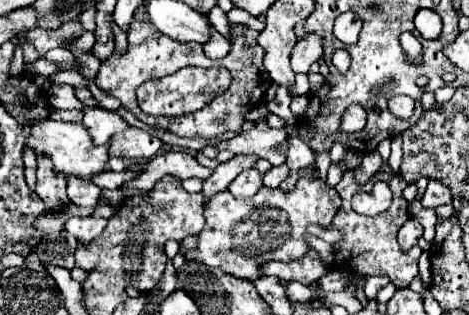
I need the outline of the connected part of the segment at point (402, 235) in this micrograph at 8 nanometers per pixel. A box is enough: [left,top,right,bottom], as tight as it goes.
[397,220,423,252]

